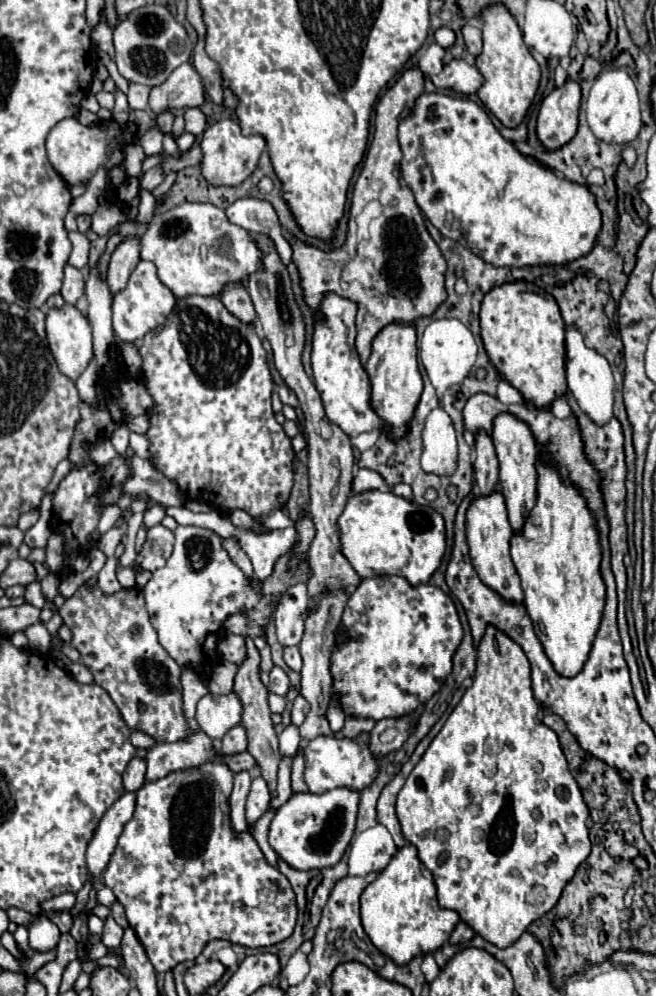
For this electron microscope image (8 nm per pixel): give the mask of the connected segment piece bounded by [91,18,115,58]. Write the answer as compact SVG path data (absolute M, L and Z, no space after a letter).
M105 18L99 22L97 28L93 28L93 32L91 32L91 40L97 44L99 50L107 52L111 58L115 56L115 52L113 52L113 34L111 34L111 30L107 28Z

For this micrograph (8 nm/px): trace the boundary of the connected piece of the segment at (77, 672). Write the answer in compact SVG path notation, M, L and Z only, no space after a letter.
M71 664L69 668L67 668L71 674L73 674L73 678L77 680L77 682L81 682L81 684L91 684L93 682L93 676L91 676L91 672L85 668L85 664Z

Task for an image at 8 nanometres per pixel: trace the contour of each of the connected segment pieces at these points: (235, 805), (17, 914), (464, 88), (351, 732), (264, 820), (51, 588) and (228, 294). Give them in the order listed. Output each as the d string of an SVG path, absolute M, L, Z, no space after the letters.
M237 772L235 774L235 786L233 786L233 792L231 792L231 824L237 832L243 832L247 830L247 822L245 822L245 800L247 800L247 794L249 794L249 788L251 788L251 774L249 772Z
M9 908L9 910L7 910L7 916L9 916L11 922L15 922L15 924L19 924L19 926L27 926L27 924L35 918L33 914L29 914L29 912L21 910L21 908Z
M451 60L445 64L443 72L431 78L437 88L453 90L459 94L475 94L481 88L481 72L475 66L467 64L465 60Z
M347 716L345 718L345 726L343 726L343 730L339 730L339 732L335 732L335 736L337 738L343 738L343 736L347 736L347 738L355 738L359 732L371 732L373 730L373 726L375 726L375 720L369 720L369 718L357 718L357 716Z
M267 810L267 814L263 814L263 816L261 816L261 820L255 824L255 830L253 830L253 838L257 840L257 844L259 844L261 852L265 854L267 862L275 866L275 852L271 850L271 846L268 842L269 824L271 824L273 816L275 816L275 810Z
M49 572L49 574L39 582L43 594L45 594L49 600L53 600L53 598L57 596L57 586L59 586L59 582L61 582L61 578L59 578L55 572Z
M229 284L221 294L221 302L229 310L229 314L237 316L237 320L241 320L243 324L253 324L253 326L257 324L253 302L243 284Z

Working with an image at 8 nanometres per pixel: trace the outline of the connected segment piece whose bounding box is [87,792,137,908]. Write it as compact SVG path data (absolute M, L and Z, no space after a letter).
M127 792L123 794L103 816L103 820L99 822L95 836L89 842L87 848L87 870L93 876L93 888L97 892L96 900L99 904L111 908L116 902L116 897L112 890L109 890L103 882L101 882L101 874L105 872L115 846L117 846L117 838L123 832L123 826L131 820L133 810L135 810L135 792Z

